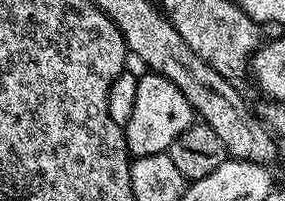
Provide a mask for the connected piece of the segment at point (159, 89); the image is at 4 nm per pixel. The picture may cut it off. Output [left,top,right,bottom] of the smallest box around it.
[124,73,196,158]

